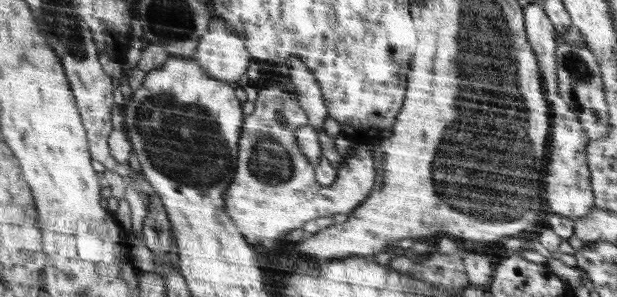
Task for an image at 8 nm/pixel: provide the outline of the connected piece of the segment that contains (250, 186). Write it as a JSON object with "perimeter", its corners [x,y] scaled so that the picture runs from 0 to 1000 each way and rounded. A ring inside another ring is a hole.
{"perimeter":[[[434,290],[418,306],[412,374],[399,404],[399,458],[392,458],[392,566],[386,566],[386,606],[373,626],[373,660],[366,660],[366,700],[373,700],[373,727],[379,727],[379,754],[392,768],[392,795],[405,808],[405,822],[431,822],[431,808],[464,808],[467,781],[483,781],[483,768],[496,768],[496,754],[509,754],[509,734],[538,731],[541,721],[562,721],[574,710],[577,687],[590,680],[600,653],[603,620],[609,606],[606,539],[596,512],[593,481],[579,475],[572,498],[572,525],[561,532],[545,579],[545,609],[536,626],[515,620],[511,566],[489,512],[478,444],[488,424],[498,424],[496,384],[483,357],[467,310],[454,290]]]}

